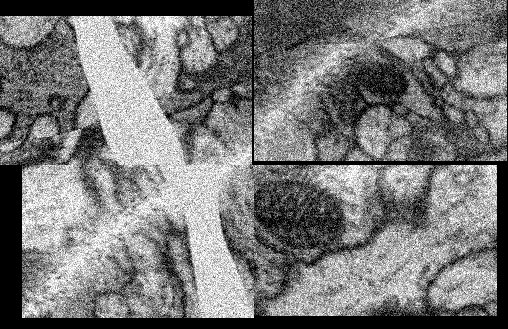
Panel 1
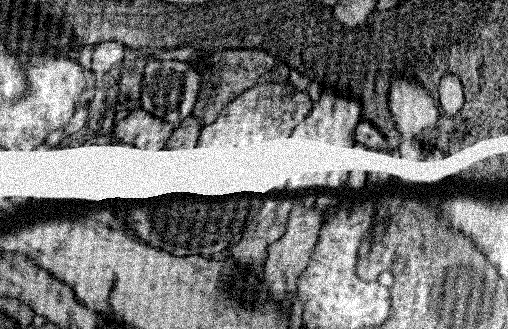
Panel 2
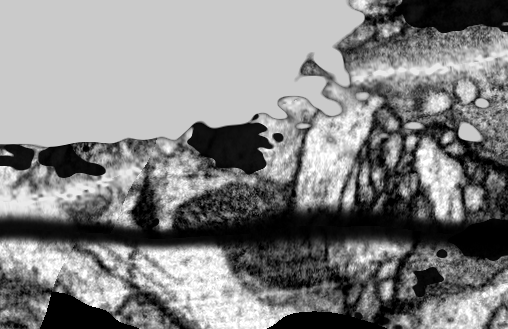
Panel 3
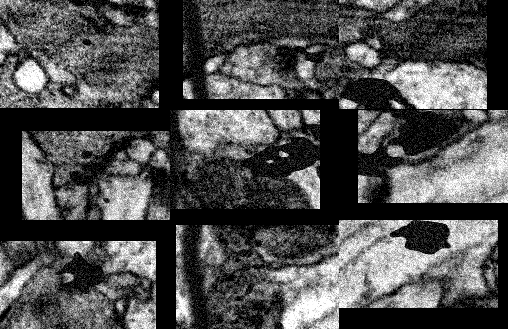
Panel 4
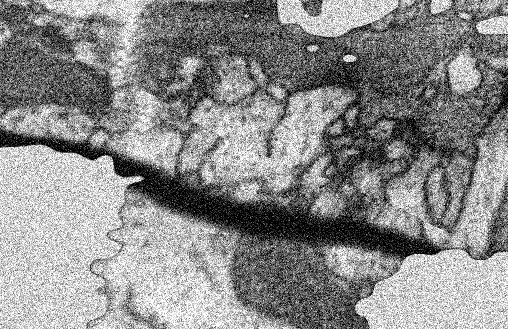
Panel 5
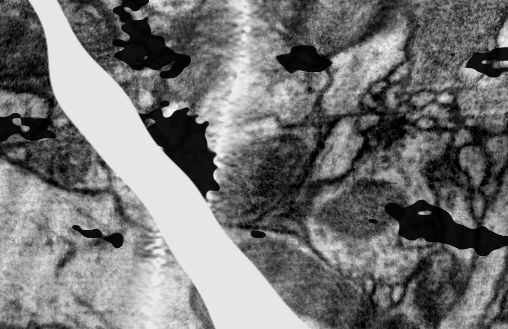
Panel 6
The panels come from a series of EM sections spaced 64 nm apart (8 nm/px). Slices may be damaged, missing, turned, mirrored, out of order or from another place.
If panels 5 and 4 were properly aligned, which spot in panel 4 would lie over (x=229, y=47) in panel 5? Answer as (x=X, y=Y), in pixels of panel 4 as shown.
(x=254, y=36)

